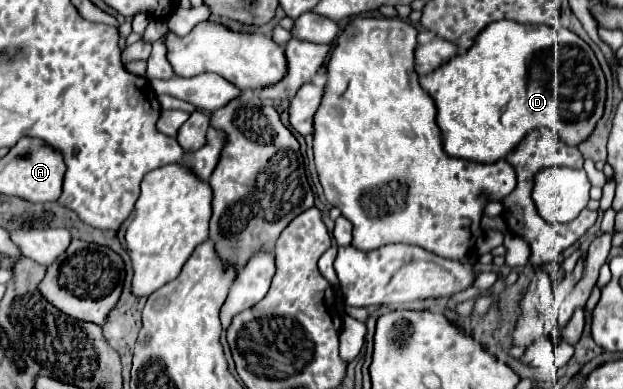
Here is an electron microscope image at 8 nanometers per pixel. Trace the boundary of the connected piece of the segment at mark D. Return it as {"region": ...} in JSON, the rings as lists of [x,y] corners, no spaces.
{"region":[[[499,20],[489,24],[475,44],[455,54],[439,70],[419,78],[421,88],[431,94],[437,106],[437,126],[441,130],[443,148],[447,154],[473,160],[497,162],[505,158],[527,132],[535,128],[553,128],[567,144],[585,140],[603,114],[605,76],[593,50],[571,30],[539,24],[519,24],[515,20]]]}

